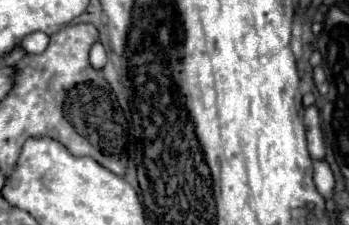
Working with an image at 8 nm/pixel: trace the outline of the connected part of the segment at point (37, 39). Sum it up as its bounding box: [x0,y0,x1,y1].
[21,32,49,54]

